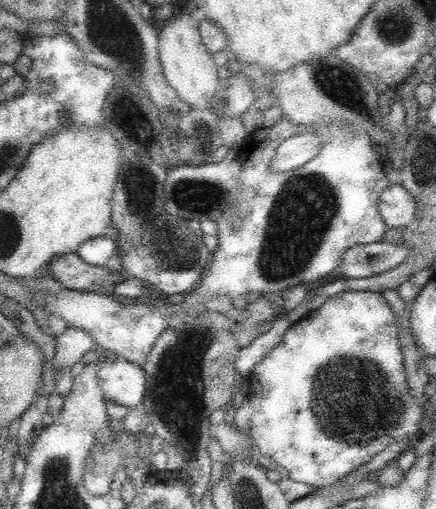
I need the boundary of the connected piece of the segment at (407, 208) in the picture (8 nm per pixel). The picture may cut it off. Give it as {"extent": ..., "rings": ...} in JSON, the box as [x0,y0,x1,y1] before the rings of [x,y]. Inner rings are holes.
{"extent":[378,183,416,228],"rings":[[[391,183],[380,195],[378,211],[388,228],[403,228],[416,215],[413,197],[398,183]]]}

